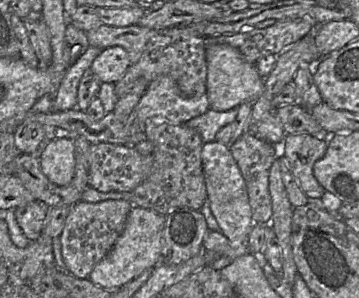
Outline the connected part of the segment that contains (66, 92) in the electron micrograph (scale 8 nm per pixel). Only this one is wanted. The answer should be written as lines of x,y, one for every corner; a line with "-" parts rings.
89,46
70,67
59,85
58,90
52,96
45,94
39,98
31,107
31,111
47,113
70,110
76,107
77,90
80,79
93,60
100,54
102,49

